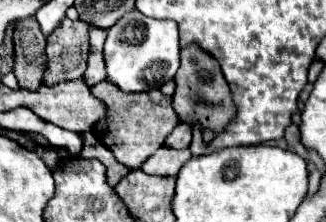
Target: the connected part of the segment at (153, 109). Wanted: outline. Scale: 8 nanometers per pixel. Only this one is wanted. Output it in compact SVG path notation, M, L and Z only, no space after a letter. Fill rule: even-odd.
M105 80L91 88L91 94L99 98L105 108L107 124L93 126L93 134L97 140L107 146L117 162L121 162L127 168L141 168L141 164L155 154L157 148L163 146L163 140L169 136L169 132L179 124L179 118L175 116L175 110L171 108L171 98L163 96L159 90L151 92L139 92L139 94L125 94L119 92L113 84L107 84Z

